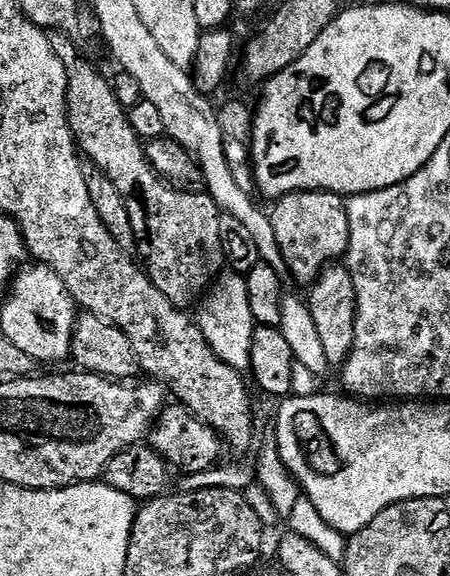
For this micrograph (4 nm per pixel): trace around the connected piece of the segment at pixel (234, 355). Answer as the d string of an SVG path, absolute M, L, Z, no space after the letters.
M222 271L214 278L214 284L206 290L197 302L196 320L208 347L216 351L216 355L236 372L246 375L250 373L250 352L252 351L252 335L256 322L252 315L252 303L248 303L248 287L243 274L233 271Z

